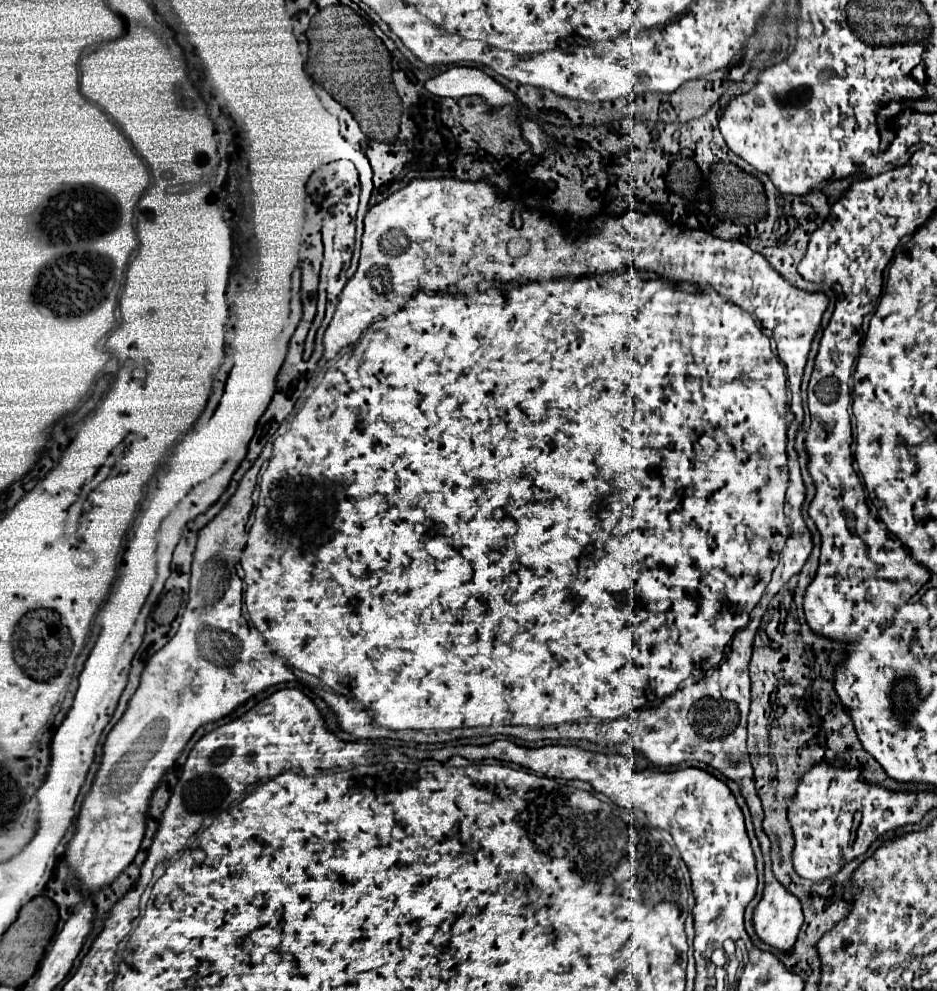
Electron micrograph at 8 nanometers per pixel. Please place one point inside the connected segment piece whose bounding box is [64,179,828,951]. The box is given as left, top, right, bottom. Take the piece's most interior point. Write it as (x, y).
(548, 465)

